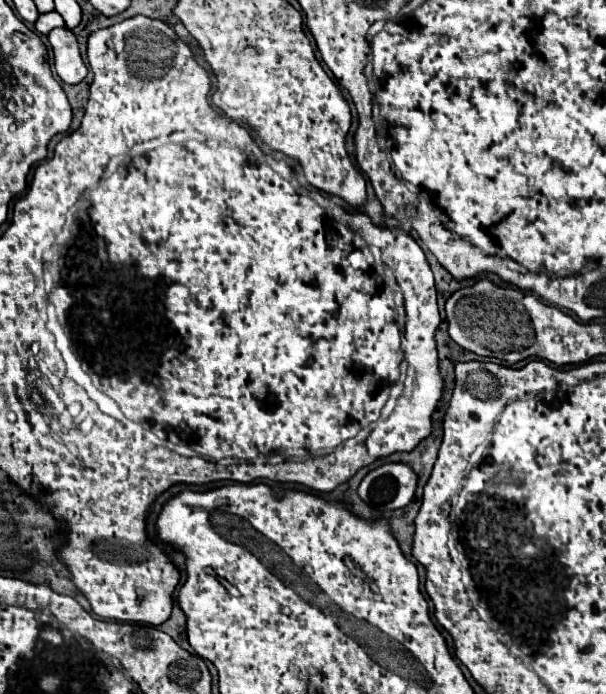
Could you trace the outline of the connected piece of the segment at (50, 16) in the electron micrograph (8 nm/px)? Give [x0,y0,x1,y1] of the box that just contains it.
[34,10,64,34]

